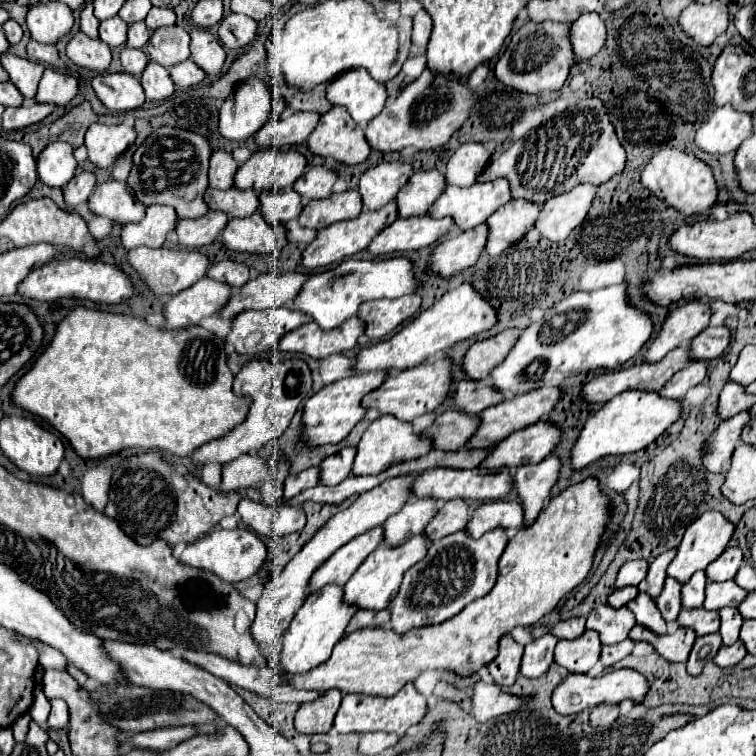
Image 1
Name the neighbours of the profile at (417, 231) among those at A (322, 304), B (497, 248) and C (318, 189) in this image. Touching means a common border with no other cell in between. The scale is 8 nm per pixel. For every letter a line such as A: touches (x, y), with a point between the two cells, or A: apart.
A: touches (388, 256)
B: apart
C: apart

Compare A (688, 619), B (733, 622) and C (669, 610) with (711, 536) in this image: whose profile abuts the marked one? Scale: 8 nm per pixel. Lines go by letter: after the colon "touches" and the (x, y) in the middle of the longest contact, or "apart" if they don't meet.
A: apart
B: apart
C: touches (675, 579)

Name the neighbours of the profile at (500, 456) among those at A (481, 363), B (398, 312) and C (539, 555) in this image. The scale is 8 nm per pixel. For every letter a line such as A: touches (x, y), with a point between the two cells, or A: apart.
A: apart
B: apart
C: apart

